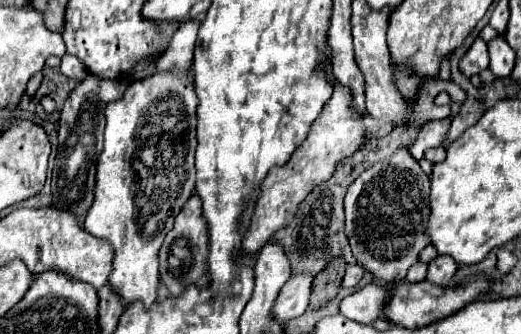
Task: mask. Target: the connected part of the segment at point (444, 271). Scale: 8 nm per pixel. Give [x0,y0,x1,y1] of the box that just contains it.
[426,255,456,287]

